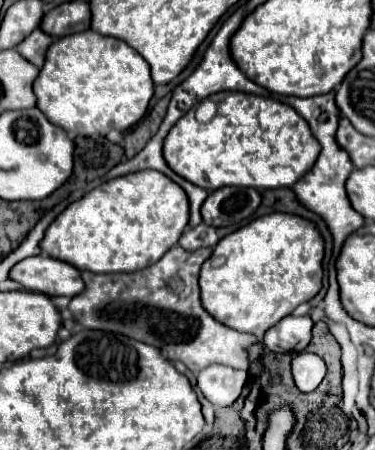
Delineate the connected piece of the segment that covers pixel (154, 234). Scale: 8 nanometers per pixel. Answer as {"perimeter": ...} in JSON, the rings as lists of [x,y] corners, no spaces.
{"perimeter":[[[138,171],[86,193],[82,199],[70,203],[46,229],[40,241],[42,253],[58,261],[66,261],[80,271],[92,273],[130,273],[156,263],[170,247],[174,247],[188,223],[188,197],[180,185],[158,171]]]}

